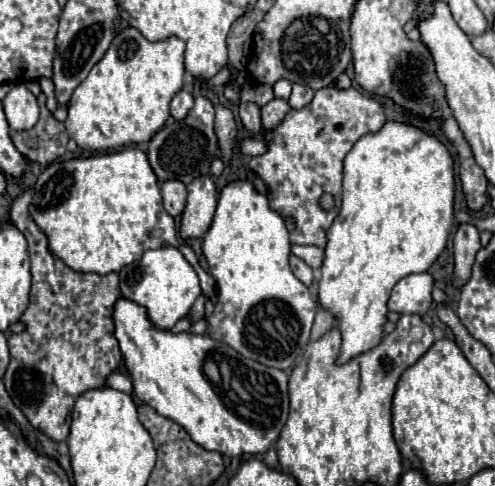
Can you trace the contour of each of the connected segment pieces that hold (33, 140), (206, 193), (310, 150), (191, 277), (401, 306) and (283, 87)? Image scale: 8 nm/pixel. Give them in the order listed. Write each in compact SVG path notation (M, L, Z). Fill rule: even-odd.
M44 93L38 97L40 119L30 131L18 131L12 135L14 147L30 161L48 165L66 153L68 133L64 123L60 123L48 109Z
M210 177L194 179L188 185L188 203L180 221L182 239L202 239L212 225L216 211L216 187Z
M326 87L316 91L314 99L310 105L306 105L300 111L290 111L282 125L276 127L276 135L282 137L284 145L276 145L270 143L268 145L268 153L260 155L260 157L252 157L250 159L250 171L256 175L256 179L252 181L256 185L258 193L264 193L270 201L270 207L282 215L284 219L292 219L294 221L294 229L290 231L290 243L296 245L316 245L316 247L324 247L326 245L326 231L332 225L332 221L338 215L340 209L340 193L342 193L342 159L344 155L354 147L354 143L368 135L368 133L378 133L386 123L384 111L378 103L378 99L368 97L364 93L360 93L358 89L350 87L344 91L338 91L336 87ZM324 193L330 193L334 197L334 209L326 211L320 205L320 197Z
M160 247L146 251L140 263L132 263L120 271L120 291L124 299L136 301L148 309L148 317L156 329L172 329L174 323L188 315L192 303L198 299L200 283L192 265L176 247Z
M426 273L408 275L396 283L392 289L388 307L396 313L416 313L426 315L432 305L432 289L434 289L434 277Z
M280 79L276 85L274 85L274 95L288 101L290 99L290 93L292 93L292 83L286 81L286 79Z

